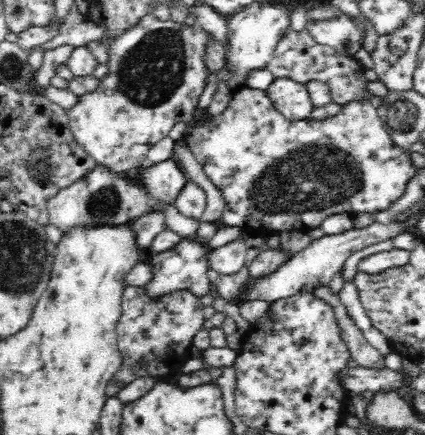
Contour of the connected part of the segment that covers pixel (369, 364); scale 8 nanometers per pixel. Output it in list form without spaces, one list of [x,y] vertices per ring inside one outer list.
[[[328,286],[318,287],[314,291],[316,297],[323,299],[328,305],[332,306],[352,360],[357,362],[360,367],[382,369],[385,366],[384,356],[368,343],[362,330],[356,325],[346,306],[339,298],[339,293],[332,293],[332,289]]]

